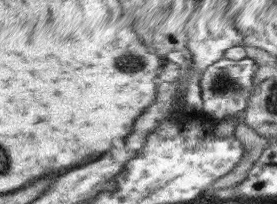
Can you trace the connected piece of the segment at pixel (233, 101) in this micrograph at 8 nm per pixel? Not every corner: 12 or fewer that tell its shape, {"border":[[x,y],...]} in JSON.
{"border":[[250,53],[221,57],[199,78],[202,112],[218,122],[256,91]]}

